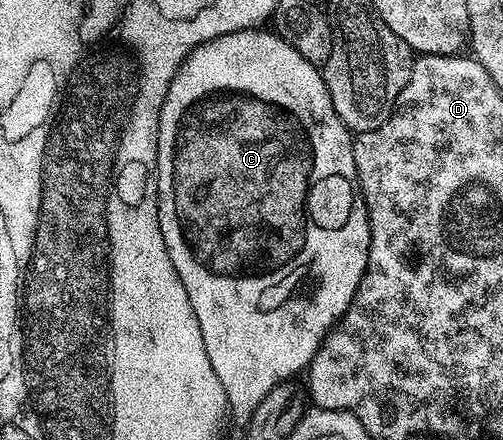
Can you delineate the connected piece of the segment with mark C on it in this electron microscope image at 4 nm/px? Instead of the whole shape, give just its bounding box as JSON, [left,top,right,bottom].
[158,28,370,418]

